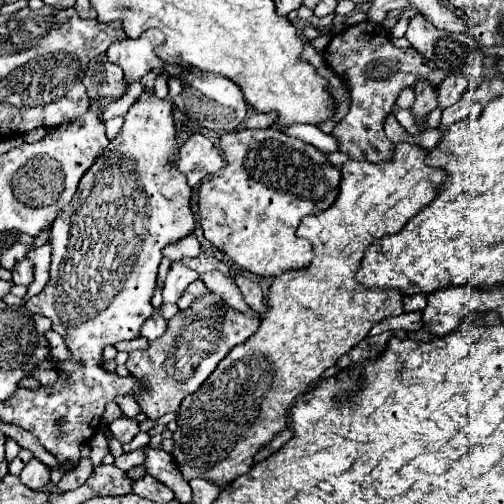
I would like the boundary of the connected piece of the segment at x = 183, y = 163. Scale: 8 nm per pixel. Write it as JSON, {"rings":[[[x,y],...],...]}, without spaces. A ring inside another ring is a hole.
{"rings":[[[196,133],[180,147],[178,163],[180,163],[180,171],[188,175],[188,183],[192,187],[198,187],[220,171],[222,157],[210,139]]]}

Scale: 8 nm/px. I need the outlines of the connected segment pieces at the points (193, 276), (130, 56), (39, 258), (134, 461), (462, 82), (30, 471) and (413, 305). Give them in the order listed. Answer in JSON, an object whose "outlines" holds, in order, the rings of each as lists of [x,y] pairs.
{"outlines":[[[[180,261],[178,263],[172,263],[172,269],[166,277],[166,283],[162,287],[162,295],[164,295],[164,303],[174,303],[176,299],[182,297],[184,289],[196,281],[200,275],[188,267],[184,267]]],[[[150,29],[138,39],[124,39],[114,43],[106,55],[112,63],[120,65],[124,71],[126,85],[138,81],[152,69],[164,67],[164,61],[156,55],[156,47],[164,43],[164,35],[158,29]]],[[[44,243],[40,249],[30,249],[28,251],[28,259],[32,261],[34,265],[34,281],[32,285],[28,287],[28,293],[23,297],[24,303],[28,300],[28,297],[34,297],[38,295],[46,283],[50,281],[50,259],[52,259],[52,243]]],[[[143,446],[128,454],[123,453],[121,456],[115,458],[114,465],[126,473],[136,465],[142,464],[145,460],[144,450],[147,446]]],[[[456,73],[456,75],[450,75],[446,77],[440,85],[438,85],[438,105],[442,109],[454,105],[462,93],[468,89],[468,79],[462,75],[462,73]]],[[[32,457],[22,469],[20,479],[32,489],[42,489],[50,483],[50,469],[42,461],[36,461],[36,457]]],[[[416,293],[416,295],[408,295],[404,299],[404,309],[406,311],[422,311],[426,307],[426,293]]]]}

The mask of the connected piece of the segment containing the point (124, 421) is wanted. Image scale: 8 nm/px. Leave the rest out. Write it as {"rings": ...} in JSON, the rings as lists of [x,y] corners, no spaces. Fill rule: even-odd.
{"rings":[[[118,417],[116,421],[112,421],[110,425],[110,431],[114,433],[114,437],[120,441],[120,443],[130,443],[138,433],[138,421],[130,419],[130,417]]]}

